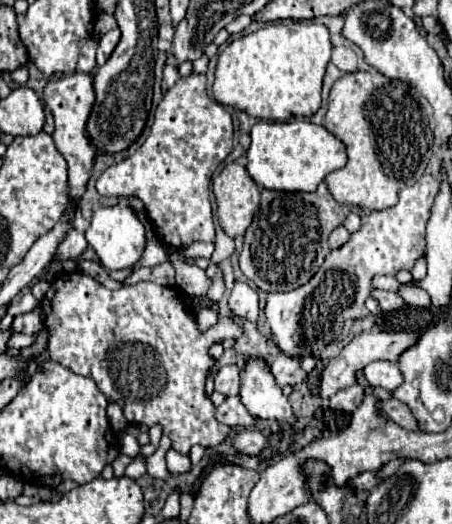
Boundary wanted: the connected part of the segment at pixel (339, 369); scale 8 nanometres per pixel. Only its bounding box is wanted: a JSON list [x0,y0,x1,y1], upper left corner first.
[318,328,418,398]

